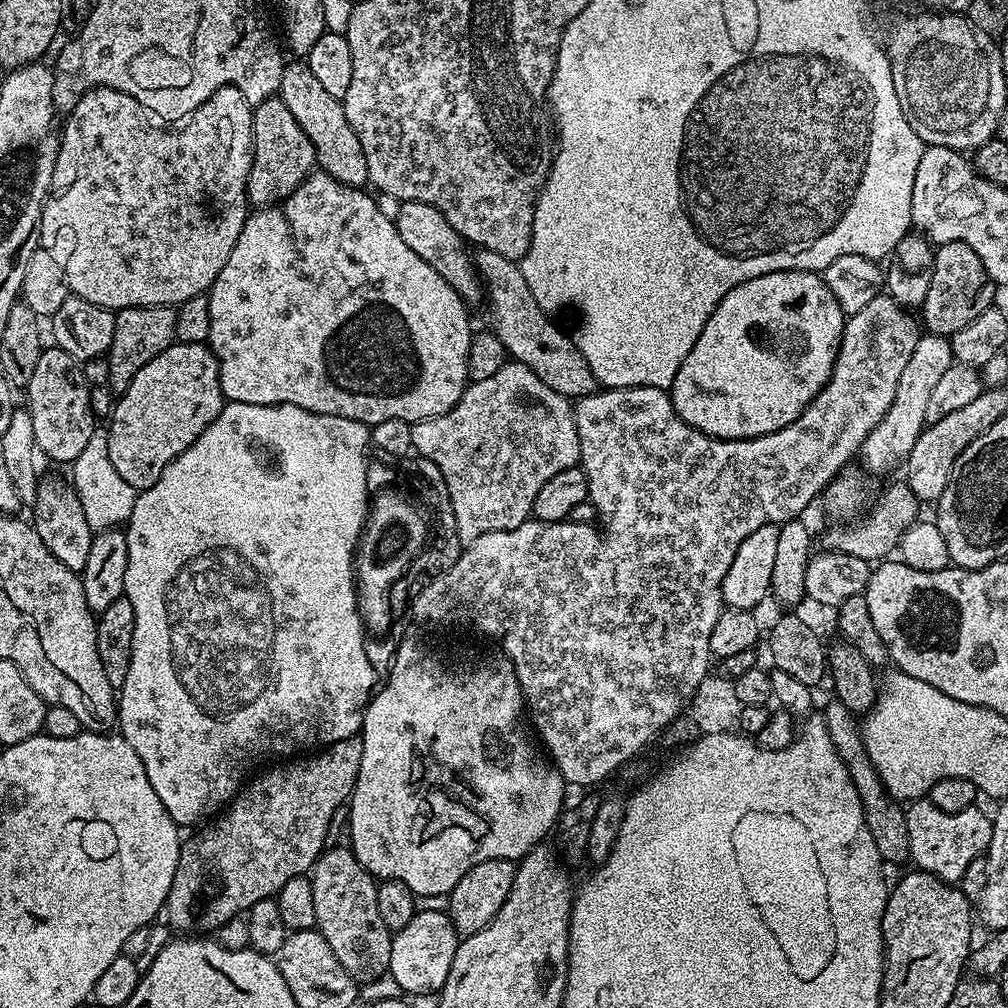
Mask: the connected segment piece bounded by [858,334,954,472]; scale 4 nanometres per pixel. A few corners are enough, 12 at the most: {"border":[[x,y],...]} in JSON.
{"border":[[921,335],[890,410],[862,442],[868,472],[908,459],[934,386],[954,363],[943,336]]}

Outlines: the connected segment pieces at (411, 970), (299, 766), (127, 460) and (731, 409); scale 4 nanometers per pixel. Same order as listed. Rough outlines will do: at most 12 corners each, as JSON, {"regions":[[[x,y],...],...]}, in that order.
{"regions":[[[419,909],[393,933],[388,973],[435,995],[459,941],[447,911]],[[363,735],[262,773],[181,843],[177,933],[311,873]],[[174,342],[134,374],[106,424],[134,489],[218,418],[207,343]],[[818,272],[718,302],[674,378],[719,440],[790,426],[832,376],[844,311]]]}

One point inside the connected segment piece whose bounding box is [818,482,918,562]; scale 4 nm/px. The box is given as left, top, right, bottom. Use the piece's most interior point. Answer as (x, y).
(868, 537)

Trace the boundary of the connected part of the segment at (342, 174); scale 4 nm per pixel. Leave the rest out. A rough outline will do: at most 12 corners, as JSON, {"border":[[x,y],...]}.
{"border":[[306,62],[285,63],[278,97],[313,143],[319,171],[369,183],[342,101]]}

